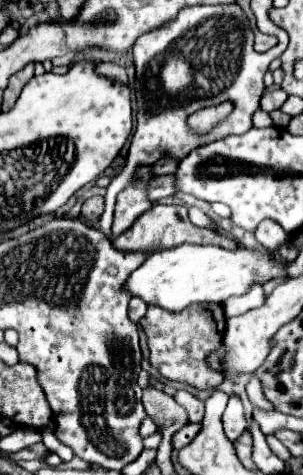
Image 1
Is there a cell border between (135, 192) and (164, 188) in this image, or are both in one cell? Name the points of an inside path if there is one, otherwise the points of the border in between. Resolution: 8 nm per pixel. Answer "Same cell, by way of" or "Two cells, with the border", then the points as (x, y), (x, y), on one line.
Two cells, with the border (153, 202), (148, 195), (148, 183), (151, 180), (153, 180), (155, 176)

